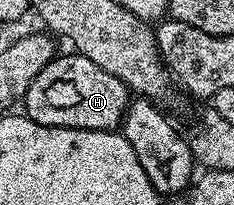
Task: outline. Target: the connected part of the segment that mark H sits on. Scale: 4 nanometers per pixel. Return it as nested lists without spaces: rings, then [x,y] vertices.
[[[76,52],[68,53],[53,58],[45,65],[43,72],[39,72],[35,80],[31,80],[31,88],[27,88],[23,99],[24,113],[44,126],[116,131],[124,123],[125,112],[129,109],[129,87],[111,76],[111,72],[103,72],[99,64],[91,64],[87,56]]]

